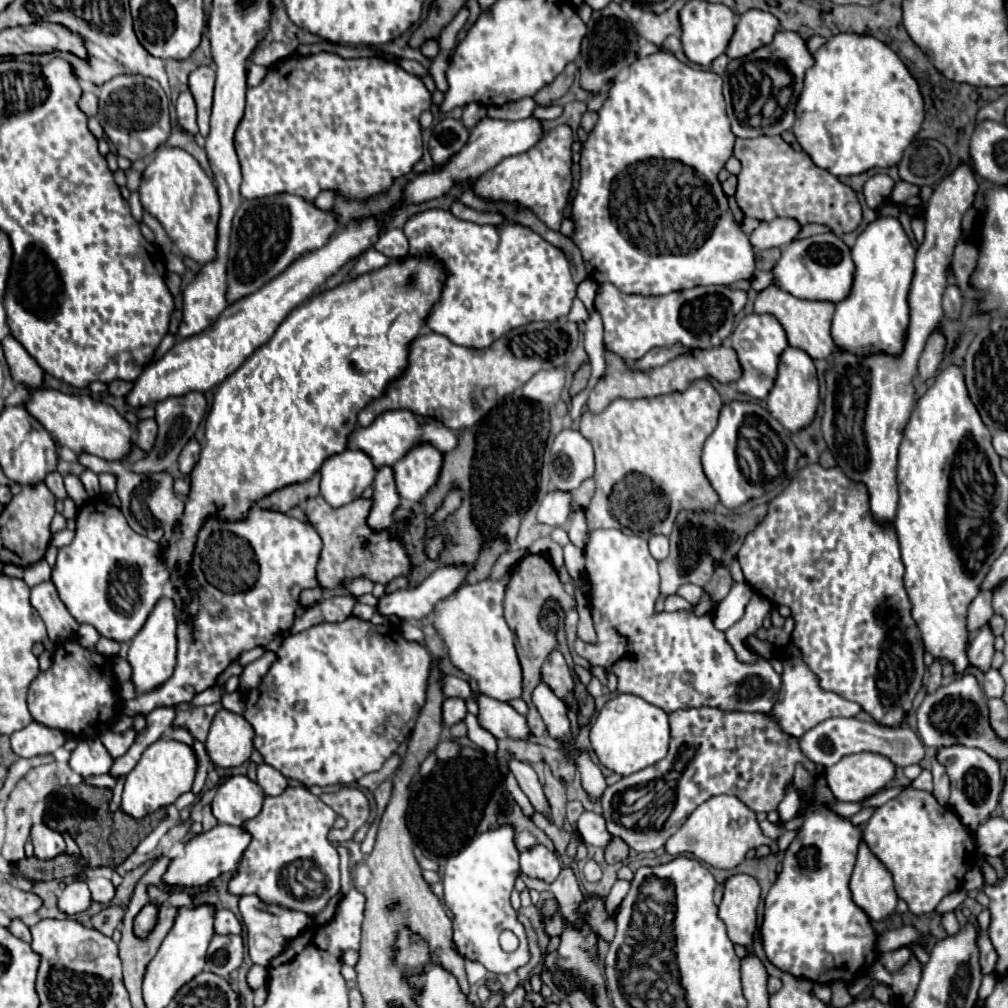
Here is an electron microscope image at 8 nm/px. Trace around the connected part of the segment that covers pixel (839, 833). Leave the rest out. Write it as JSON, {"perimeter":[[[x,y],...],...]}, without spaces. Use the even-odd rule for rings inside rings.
{"perimeter":[[[825,773],[815,777],[813,795],[809,799],[801,799],[799,813],[803,813],[803,823],[799,825],[795,841],[785,851],[783,869],[773,883],[771,891],[765,899],[765,915],[763,915],[763,949],[773,965],[795,975],[807,977],[817,983],[831,983],[837,979],[851,981],[857,977],[857,971],[873,965],[877,951],[875,947],[875,931],[871,927],[869,917],[853,903],[849,891],[849,877],[853,873],[857,847],[861,843],[861,829],[855,827],[847,817],[835,813],[829,805],[835,803],[831,789],[827,787]]]}

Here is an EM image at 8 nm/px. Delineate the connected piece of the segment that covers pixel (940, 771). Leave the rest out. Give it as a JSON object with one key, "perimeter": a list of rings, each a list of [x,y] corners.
{"perimeter":[[[933,759],[931,773],[933,773],[933,783],[935,783],[933,795],[935,795],[935,799],[939,799],[939,804],[945,806],[948,804],[951,793],[950,780],[945,771],[945,767],[937,759]]]}

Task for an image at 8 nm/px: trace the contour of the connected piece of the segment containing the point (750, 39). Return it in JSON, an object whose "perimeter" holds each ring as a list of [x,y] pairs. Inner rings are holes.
{"perimeter":[[[749,9],[739,17],[735,35],[727,47],[727,55],[731,59],[745,57],[755,49],[769,45],[777,29],[779,29],[779,19],[775,15],[759,9]]]}

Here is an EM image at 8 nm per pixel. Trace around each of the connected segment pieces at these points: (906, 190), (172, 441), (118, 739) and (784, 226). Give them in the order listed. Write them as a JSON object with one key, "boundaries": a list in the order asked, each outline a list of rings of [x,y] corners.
{"boundaries":[[[[899,181],[899,183],[895,183],[887,203],[905,203],[907,199],[917,197],[917,195],[919,195],[919,187],[911,185],[911,183],[905,183],[905,181]]],[[[191,391],[191,395],[181,395],[179,399],[163,399],[163,403],[157,403],[155,405],[155,421],[159,425],[157,441],[155,441],[153,449],[141,461],[131,465],[131,471],[161,473],[161,471],[167,471],[171,465],[175,465],[183,445],[195,435],[203,415],[205,415],[205,407],[207,407],[207,401],[205,401],[203,393],[199,393],[199,391]]],[[[107,729],[103,735],[99,735],[99,739],[101,739],[101,743],[105,745],[107,753],[109,753],[113,759],[117,759],[117,757],[125,755],[125,751],[133,745],[135,735],[137,735],[137,733],[135,733],[133,729],[127,729],[127,731],[123,731],[123,733],[113,733],[111,729]]],[[[779,217],[769,223],[761,223],[749,235],[749,241],[755,249],[771,249],[771,247],[789,245],[797,237],[799,231],[801,231],[801,223],[797,219]]]]}

